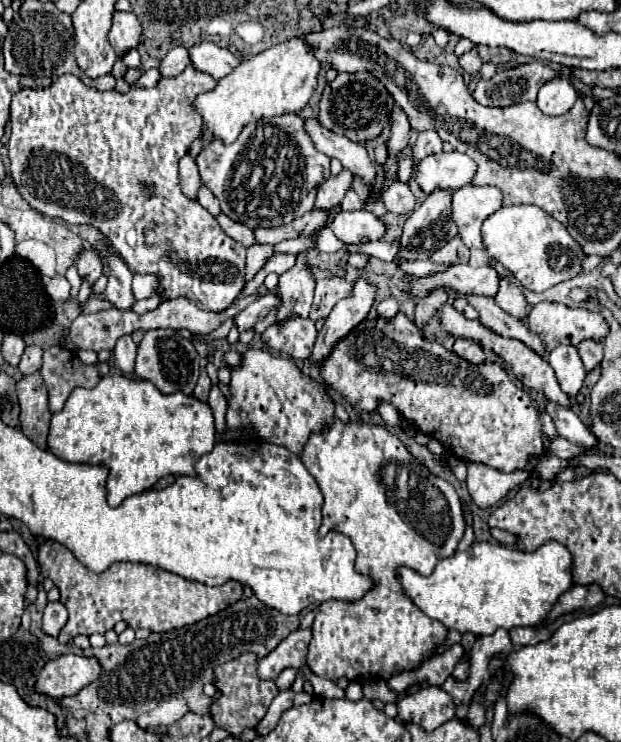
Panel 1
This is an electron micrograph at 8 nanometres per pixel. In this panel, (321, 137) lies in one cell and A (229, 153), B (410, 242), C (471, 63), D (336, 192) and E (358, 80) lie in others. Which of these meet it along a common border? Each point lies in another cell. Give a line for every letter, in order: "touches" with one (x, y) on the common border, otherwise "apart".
A: touches (312, 141)
B: apart
C: apart
D: touches (349, 171)
E: touches (339, 134)

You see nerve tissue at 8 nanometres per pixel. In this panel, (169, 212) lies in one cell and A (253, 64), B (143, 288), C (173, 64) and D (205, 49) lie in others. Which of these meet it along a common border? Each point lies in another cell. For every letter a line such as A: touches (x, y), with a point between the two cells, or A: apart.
A: touches (198, 110)
B: touches (154, 273)
C: touches (176, 75)
D: touches (203, 72)

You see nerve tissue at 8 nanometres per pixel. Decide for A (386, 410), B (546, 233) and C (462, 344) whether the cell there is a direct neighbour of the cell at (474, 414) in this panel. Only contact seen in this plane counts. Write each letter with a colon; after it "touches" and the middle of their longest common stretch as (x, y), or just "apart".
A: touches (391, 404)
B: apart
C: touches (466, 359)

